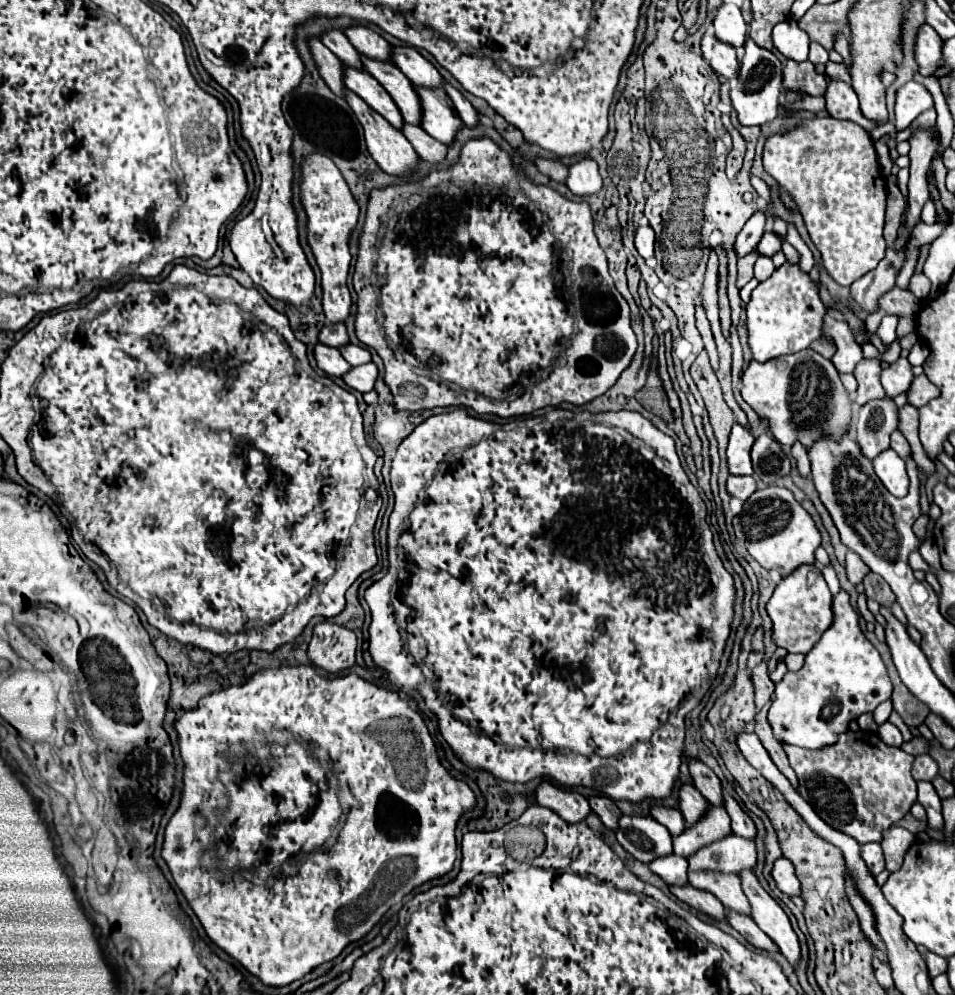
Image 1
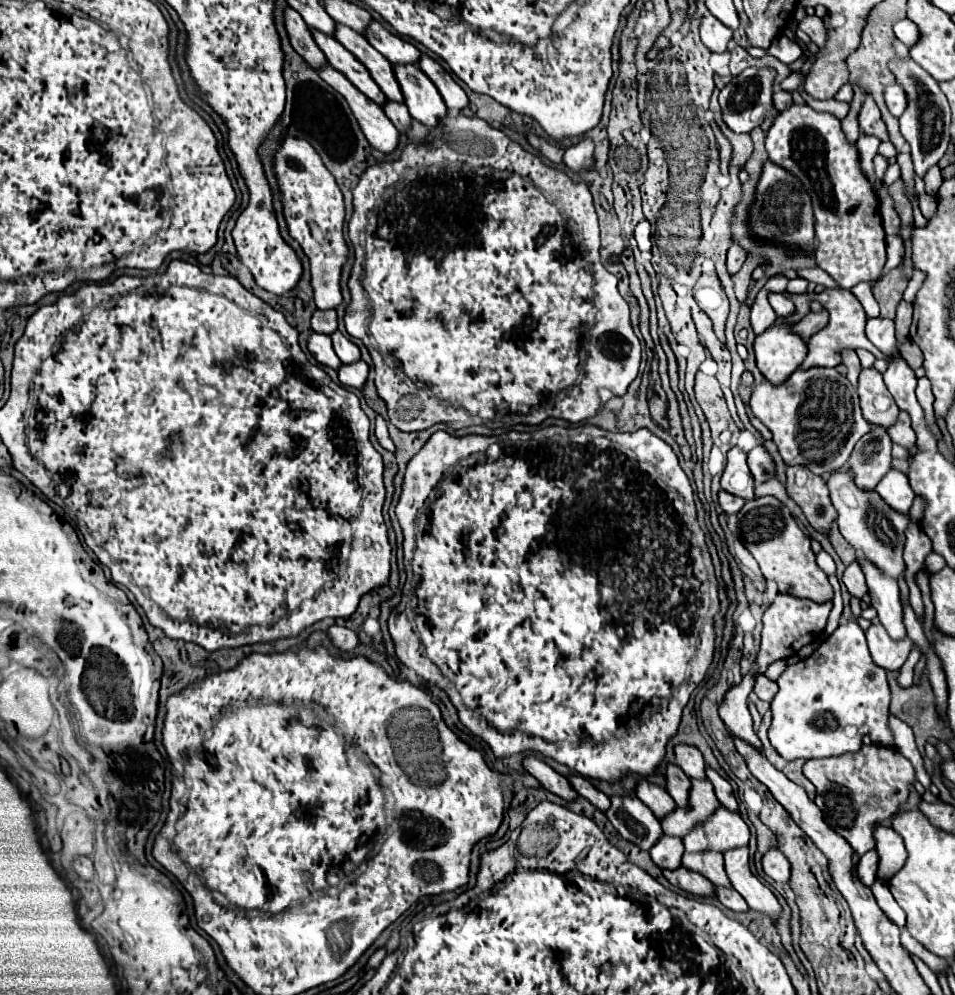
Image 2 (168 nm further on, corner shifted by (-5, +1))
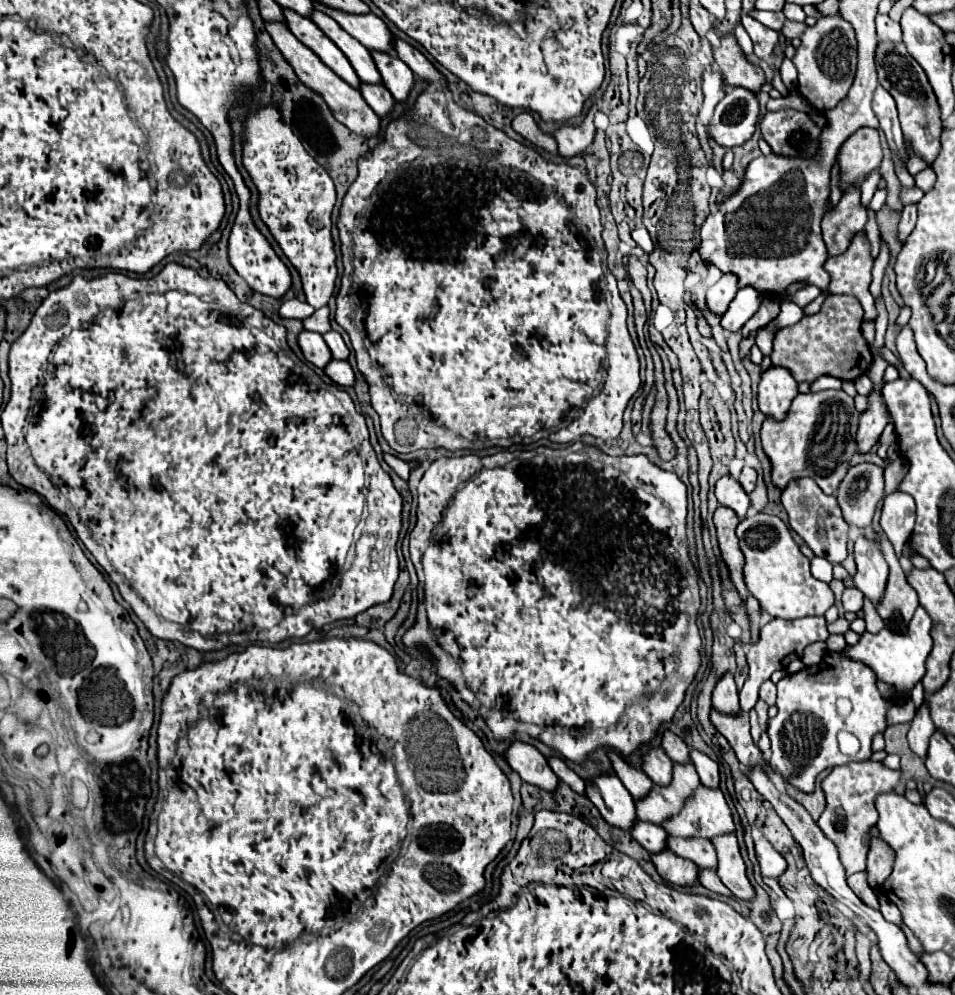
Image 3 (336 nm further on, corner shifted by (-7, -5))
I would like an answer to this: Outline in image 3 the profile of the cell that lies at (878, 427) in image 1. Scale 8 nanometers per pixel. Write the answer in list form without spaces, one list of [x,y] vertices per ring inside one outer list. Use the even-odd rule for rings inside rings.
[[[858,463],[850,467],[836,495],[846,521],[860,529],[872,525],[872,517],[882,497],[884,469],[872,463]]]

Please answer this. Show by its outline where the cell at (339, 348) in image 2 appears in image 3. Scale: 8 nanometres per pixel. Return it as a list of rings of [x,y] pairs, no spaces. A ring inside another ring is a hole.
[[[330,331],[328,335],[324,335],[324,341],[330,347],[334,359],[338,359],[338,361],[346,361],[348,359],[350,349],[346,347],[346,343],[344,343],[344,339],[342,339],[342,335],[338,331]]]

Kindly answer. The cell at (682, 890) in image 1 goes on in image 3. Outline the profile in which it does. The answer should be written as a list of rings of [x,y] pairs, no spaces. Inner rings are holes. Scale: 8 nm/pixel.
[[[672,851],[662,853],[660,857],[652,857],[660,877],[672,885],[694,885],[698,883],[698,869],[692,865],[692,861],[684,861],[682,857],[676,857]]]

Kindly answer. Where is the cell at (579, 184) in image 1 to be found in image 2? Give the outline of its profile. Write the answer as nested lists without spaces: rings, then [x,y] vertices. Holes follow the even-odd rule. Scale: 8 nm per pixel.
[[[584,137],[576,145],[568,147],[564,153],[564,165],[570,167],[574,173],[588,171],[594,165],[594,141],[590,137]]]

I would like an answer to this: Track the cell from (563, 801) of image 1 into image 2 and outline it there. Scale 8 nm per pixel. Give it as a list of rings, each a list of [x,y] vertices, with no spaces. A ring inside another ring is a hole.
[[[530,755],[530,757],[524,757],[524,759],[522,759],[522,767],[524,767],[524,771],[528,771],[532,777],[536,777],[536,779],[540,781],[540,785],[542,785],[544,789],[548,789],[550,793],[554,793],[554,795],[558,795],[558,797],[562,797],[562,799],[566,799],[566,801],[578,797],[578,793],[570,787],[568,779],[562,777],[560,773],[556,773],[556,771],[554,771],[548,763],[544,763],[542,759],[532,757],[532,755]]]

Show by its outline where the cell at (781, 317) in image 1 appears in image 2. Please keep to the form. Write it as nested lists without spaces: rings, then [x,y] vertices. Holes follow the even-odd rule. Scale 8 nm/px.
[[[776,319],[754,341],[756,365],[772,385],[782,385],[806,357],[806,343],[790,331],[790,325],[782,325],[782,321]]]

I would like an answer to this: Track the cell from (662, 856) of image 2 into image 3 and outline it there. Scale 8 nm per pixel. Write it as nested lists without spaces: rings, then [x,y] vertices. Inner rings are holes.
[[[640,821],[640,825],[636,825],[636,829],[632,829],[630,835],[650,855],[656,855],[656,853],[662,853],[664,849],[668,849],[668,833],[660,825],[648,825],[646,821]]]

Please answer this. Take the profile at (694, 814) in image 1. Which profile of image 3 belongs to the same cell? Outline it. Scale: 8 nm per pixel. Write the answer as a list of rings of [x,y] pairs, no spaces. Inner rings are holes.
[[[654,747],[650,749],[646,755],[644,755],[644,765],[642,765],[644,773],[656,783],[656,785],[662,785],[662,787],[668,787],[672,783],[672,769],[674,769],[674,763],[672,759],[664,753],[664,749],[660,747]]]

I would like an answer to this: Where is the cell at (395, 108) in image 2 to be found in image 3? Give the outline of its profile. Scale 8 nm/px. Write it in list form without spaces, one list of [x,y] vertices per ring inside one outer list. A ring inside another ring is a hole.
[[[362,83],[362,85],[360,85],[360,93],[362,93],[364,101],[366,101],[366,103],[376,111],[376,115],[380,115],[380,117],[386,117],[386,115],[394,109],[394,105],[396,105],[394,97],[388,93],[388,89],[386,89],[384,85],[368,85],[368,83]]]

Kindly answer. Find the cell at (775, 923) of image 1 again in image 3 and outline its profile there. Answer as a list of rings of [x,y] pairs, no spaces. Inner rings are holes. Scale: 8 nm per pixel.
[[[736,835],[716,837],[714,847],[716,847],[716,853],[718,853],[718,877],[722,879],[722,883],[738,899],[752,901],[756,897],[756,891],[746,877],[746,865],[742,861]]]

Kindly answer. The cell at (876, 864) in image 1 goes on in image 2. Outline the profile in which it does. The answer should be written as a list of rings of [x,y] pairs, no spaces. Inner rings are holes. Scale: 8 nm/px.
[[[868,851],[864,857],[860,857],[856,865],[856,877],[860,879],[860,883],[870,887],[876,879],[876,869],[878,869],[878,855],[876,851]]]

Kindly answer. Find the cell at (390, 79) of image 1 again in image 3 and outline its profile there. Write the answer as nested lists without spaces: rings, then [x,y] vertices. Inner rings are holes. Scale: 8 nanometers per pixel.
[[[316,11],[312,15],[312,21],[338,45],[338,49],[348,57],[348,61],[352,63],[356,75],[360,77],[360,81],[364,83],[370,83],[370,85],[384,85],[382,83],[382,75],[378,73],[376,69],[376,63],[370,55],[370,51],[360,43],[356,41],[350,33],[346,33],[330,15],[322,13],[322,11]]]

